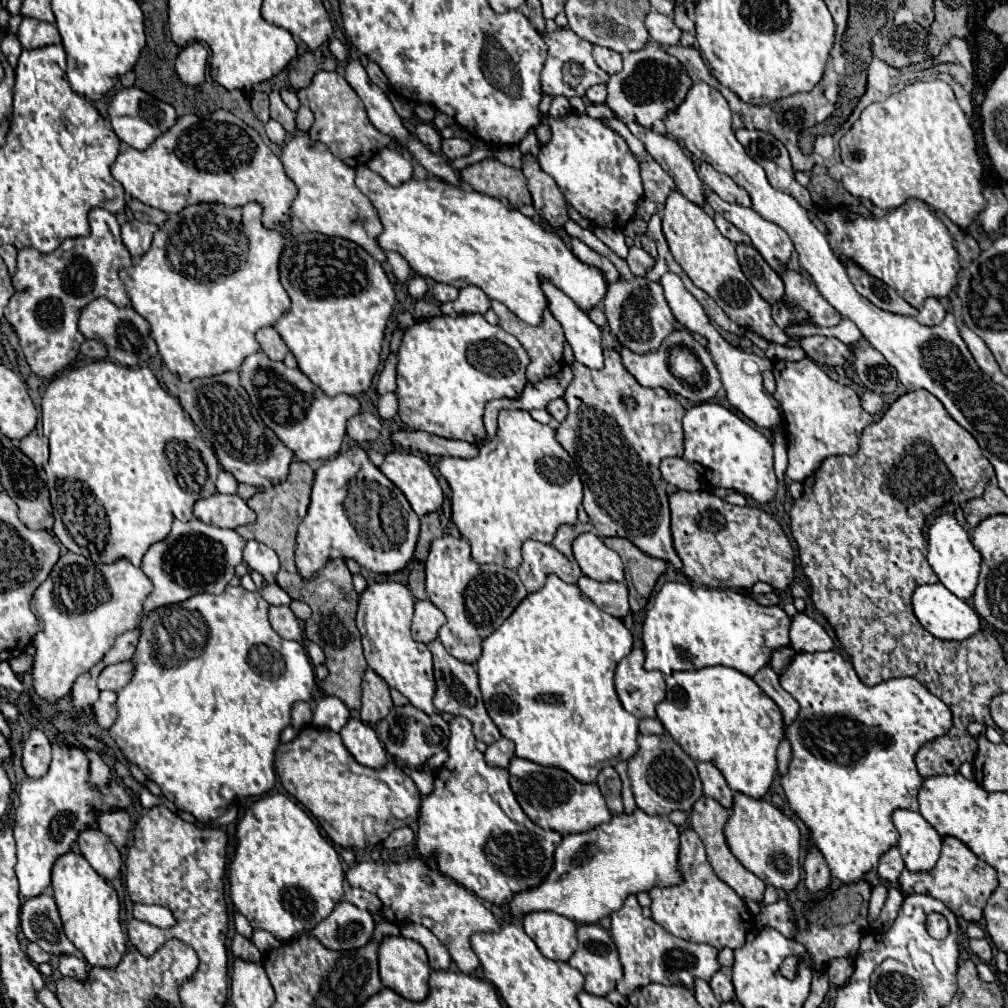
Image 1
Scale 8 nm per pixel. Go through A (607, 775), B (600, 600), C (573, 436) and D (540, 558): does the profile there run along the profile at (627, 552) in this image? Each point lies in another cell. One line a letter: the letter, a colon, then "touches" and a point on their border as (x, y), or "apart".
A: apart
B: touches (628, 595)
C: touches (638, 547)
D: apart

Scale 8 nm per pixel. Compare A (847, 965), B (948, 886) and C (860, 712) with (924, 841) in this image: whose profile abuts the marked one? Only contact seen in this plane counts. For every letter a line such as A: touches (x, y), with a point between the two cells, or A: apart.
A: apart
B: touches (935, 862)
C: touches (895, 824)

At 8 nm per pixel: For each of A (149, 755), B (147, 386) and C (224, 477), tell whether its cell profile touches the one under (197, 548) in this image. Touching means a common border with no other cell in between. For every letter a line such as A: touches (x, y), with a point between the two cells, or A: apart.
A: touches (186, 599)
B: touches (164, 537)
C: apart

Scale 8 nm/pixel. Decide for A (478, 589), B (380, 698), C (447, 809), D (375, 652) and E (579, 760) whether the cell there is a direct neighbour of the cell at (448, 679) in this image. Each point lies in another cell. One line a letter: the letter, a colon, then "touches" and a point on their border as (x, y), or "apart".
A: touches (454, 655)
B: apart
C: touches (471, 724)
D: touches (433, 677)
E: touches (484, 703)

